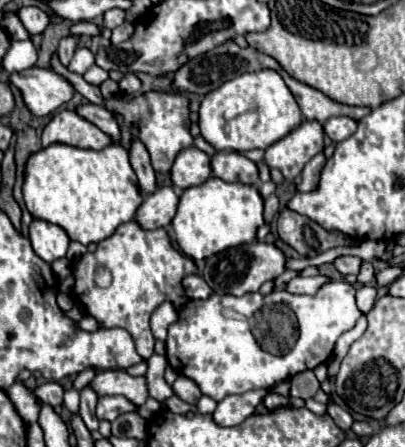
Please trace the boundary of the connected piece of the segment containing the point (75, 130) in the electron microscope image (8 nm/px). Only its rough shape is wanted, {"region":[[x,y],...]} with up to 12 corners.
{"region":[[75,110],[59,112],[43,130],[43,148],[69,144],[101,150],[113,138]]}

